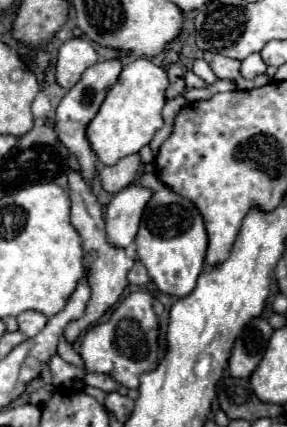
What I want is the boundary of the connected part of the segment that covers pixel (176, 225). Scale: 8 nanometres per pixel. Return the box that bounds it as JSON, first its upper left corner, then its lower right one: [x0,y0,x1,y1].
[136,173,208,297]

